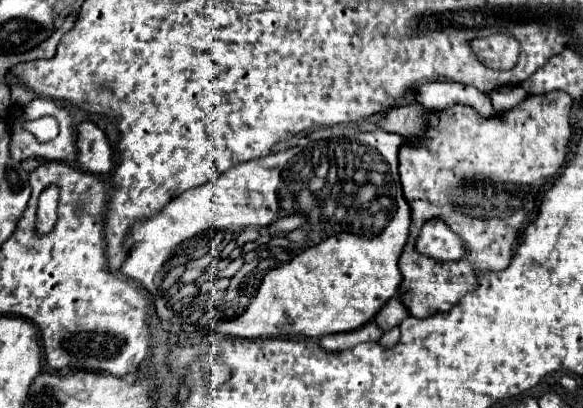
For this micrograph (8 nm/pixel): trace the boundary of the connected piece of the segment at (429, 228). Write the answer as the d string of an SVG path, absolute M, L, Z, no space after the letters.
M433 219L433 223L427 223L421 229L417 247L421 247L421 253L429 253L431 257L443 261L459 260L465 255L463 241L439 219Z

